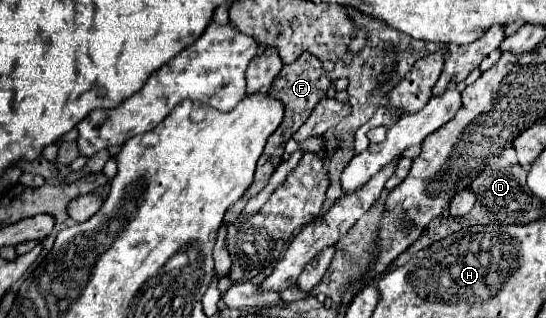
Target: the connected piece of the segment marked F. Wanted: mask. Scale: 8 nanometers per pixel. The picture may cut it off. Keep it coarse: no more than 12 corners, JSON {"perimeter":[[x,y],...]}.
{"perimeter":[[301,53],[269,87],[285,117],[257,161],[253,199],[283,161],[285,143],[325,97],[321,61]]}

